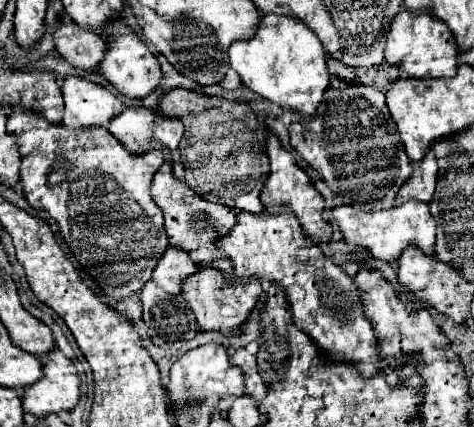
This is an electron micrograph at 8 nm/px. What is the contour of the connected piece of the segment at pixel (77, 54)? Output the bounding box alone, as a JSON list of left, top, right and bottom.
[53,19,105,71]

